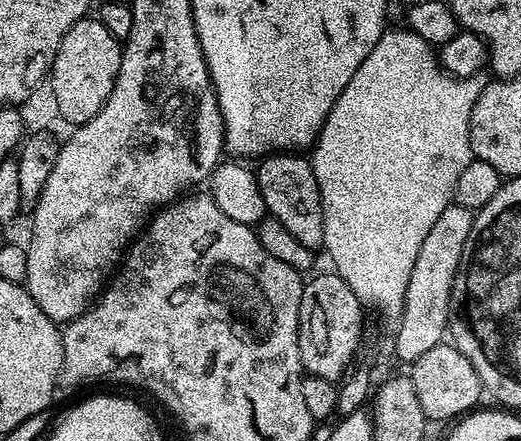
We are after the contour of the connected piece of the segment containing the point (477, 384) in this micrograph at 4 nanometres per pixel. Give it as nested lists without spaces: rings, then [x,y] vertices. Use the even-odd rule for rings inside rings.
[[[452,343],[436,344],[431,350],[427,350],[427,354],[412,361],[411,368],[415,395],[418,396],[419,406],[423,406],[430,421],[449,420],[452,416],[461,418],[478,407],[477,399],[483,396],[479,374],[475,366],[471,366],[471,362],[467,362],[467,358],[463,358],[461,351],[454,348]]]

